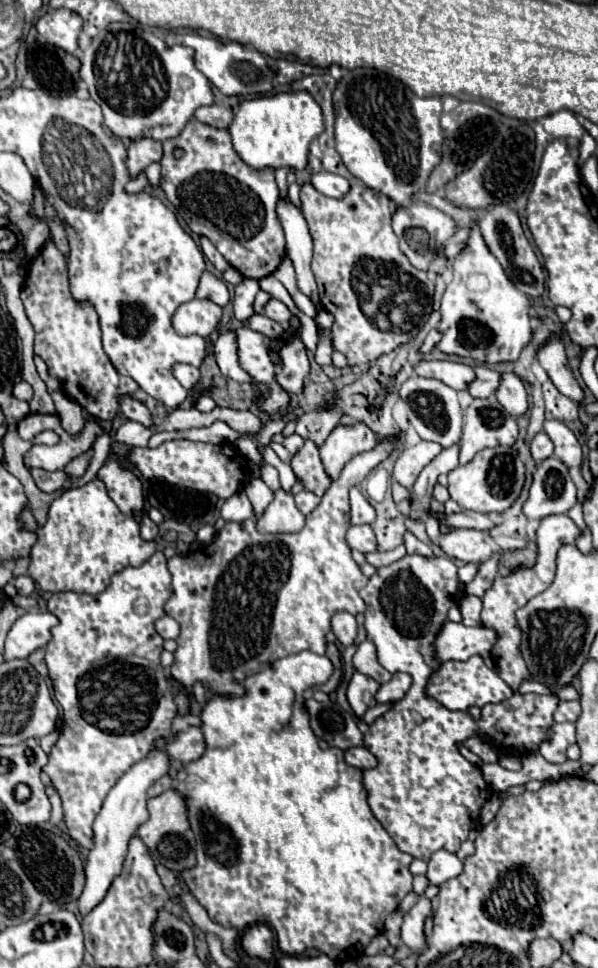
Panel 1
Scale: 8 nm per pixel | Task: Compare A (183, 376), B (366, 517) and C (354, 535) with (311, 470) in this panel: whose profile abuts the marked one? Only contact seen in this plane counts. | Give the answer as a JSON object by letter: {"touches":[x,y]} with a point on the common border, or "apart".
{"A":"apart","B":"apart","C":"apart"}

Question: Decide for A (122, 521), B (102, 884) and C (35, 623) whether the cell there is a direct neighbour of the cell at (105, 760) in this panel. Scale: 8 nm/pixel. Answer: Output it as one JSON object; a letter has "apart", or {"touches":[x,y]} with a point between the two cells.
{"A":{"touches":[109,582]},"B":{"touches":[114,785]},"C":{"touches":[53,626]}}

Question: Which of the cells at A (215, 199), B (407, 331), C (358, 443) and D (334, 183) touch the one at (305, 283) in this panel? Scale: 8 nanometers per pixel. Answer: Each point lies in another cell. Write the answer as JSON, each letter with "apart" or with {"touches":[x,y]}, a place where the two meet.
{"A":{"touches":[281,226]},"B":{"touches":[312,257]},"C":"apart","D":"apart"}

